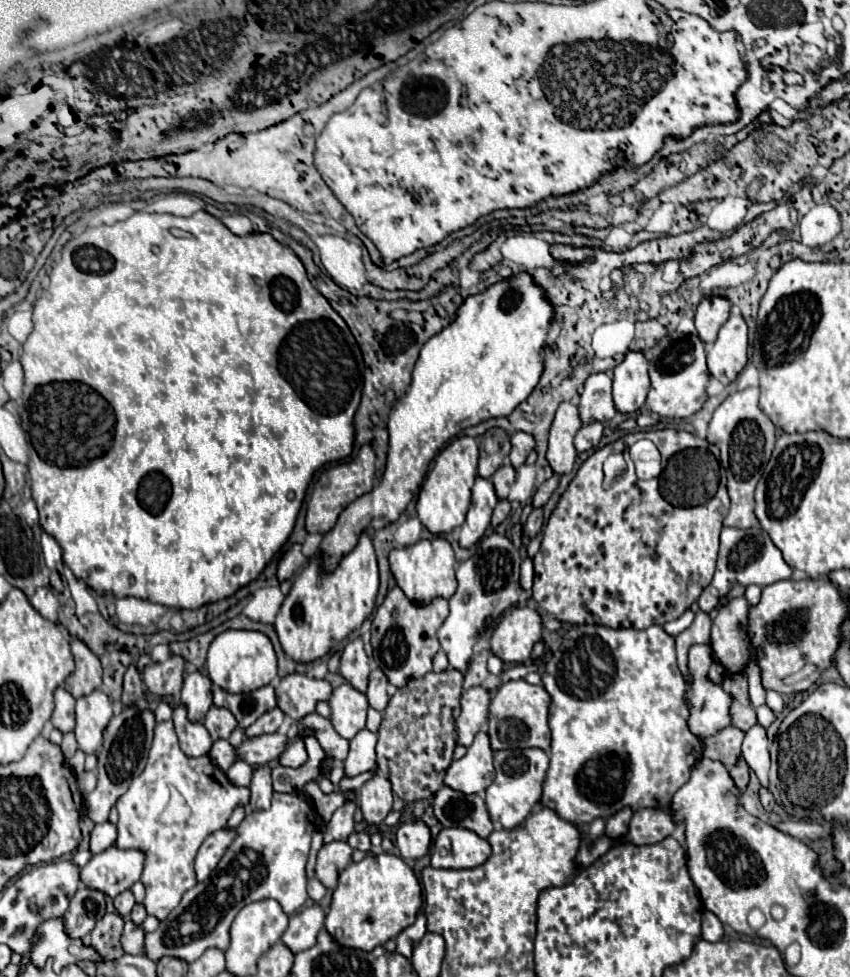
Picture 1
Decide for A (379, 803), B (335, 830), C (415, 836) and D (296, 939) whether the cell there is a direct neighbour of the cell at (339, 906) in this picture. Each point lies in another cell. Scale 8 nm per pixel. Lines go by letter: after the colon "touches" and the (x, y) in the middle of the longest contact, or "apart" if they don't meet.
A: apart
B: apart
C: touches (401, 857)
D: touches (324, 919)

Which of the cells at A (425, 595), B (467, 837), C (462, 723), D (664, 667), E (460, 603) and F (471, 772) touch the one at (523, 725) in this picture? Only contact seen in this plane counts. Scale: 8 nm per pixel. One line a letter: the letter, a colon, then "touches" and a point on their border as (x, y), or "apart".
A: apart
B: apart
C: touches (488, 708)
D: touches (547, 716)
E: apart
F: touches (489, 741)

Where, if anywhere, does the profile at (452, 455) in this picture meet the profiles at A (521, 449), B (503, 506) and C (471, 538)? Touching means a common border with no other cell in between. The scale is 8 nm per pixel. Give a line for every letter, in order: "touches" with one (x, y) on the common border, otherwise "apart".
A: apart
B: apart
C: touches (467, 511)

